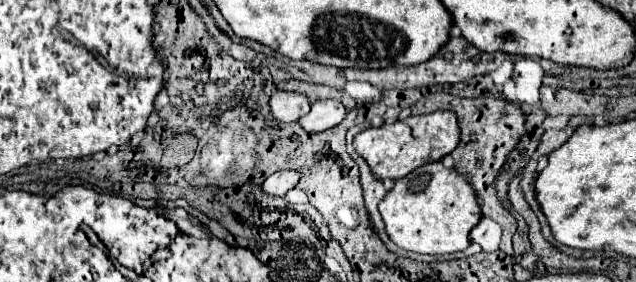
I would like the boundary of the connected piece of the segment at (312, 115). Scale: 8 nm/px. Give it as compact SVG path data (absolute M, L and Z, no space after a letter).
M316 100L312 104L312 110L306 116L302 116L298 122L306 132L316 134L316 132L324 132L328 128L338 126L344 120L344 116L346 116L346 108L342 106L342 102Z

